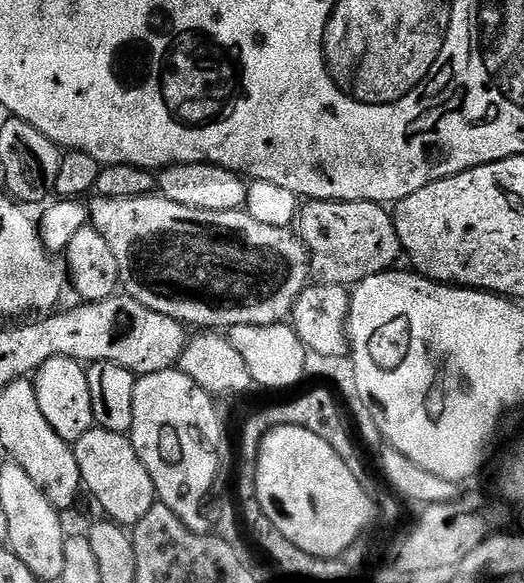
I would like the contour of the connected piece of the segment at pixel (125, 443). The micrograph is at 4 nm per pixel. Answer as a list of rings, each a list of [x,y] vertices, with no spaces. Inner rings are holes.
[[[96,425],[72,446],[76,465],[80,465],[83,488],[90,490],[91,497],[102,506],[101,514],[124,528],[133,529],[140,517],[154,507],[156,496],[152,477],[148,477],[148,469],[144,469],[144,461],[140,461],[132,441],[123,432]]]

